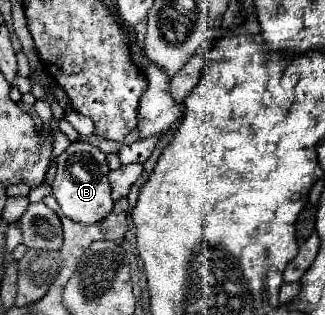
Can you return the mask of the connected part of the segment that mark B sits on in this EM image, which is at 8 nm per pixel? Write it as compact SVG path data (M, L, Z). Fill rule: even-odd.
M85 141L71 143L59 157L57 157L57 177L51 185L53 197L57 199L61 211L81 225L93 225L103 221L111 209L111 187L109 187L109 165L105 161L105 153L101 153L97 147Z

